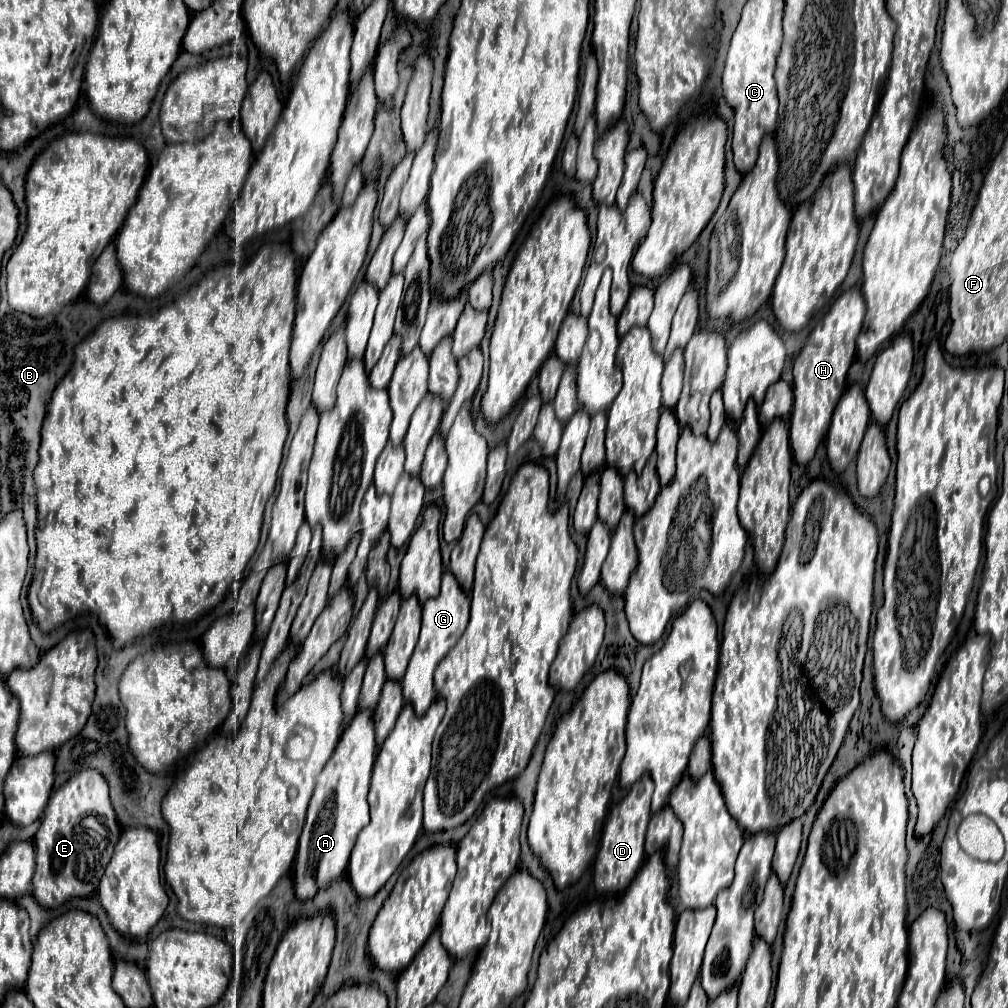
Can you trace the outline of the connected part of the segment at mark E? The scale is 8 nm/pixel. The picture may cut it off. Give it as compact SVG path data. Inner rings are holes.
M85 768L71 776L49 796L41 826L33 838L37 854L33 876L35 900L43 908L55 908L73 896L95 894L119 836L121 826L109 800L105 776L95 768Z

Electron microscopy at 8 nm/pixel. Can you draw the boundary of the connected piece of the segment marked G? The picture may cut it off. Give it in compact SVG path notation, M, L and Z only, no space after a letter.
M443 572L441 576L441 592L435 598L429 598L423 604L423 626L421 626L421 636L419 642L413 650L413 656L409 660L407 672L401 680L405 700L413 706L415 714L421 716L425 710L431 706L435 700L435 686L433 686L433 672L437 664L443 660L443 656L455 646L455 642L461 638L467 622L469 622L469 604L471 598L469 594L459 586L459 582L453 578L451 572Z

